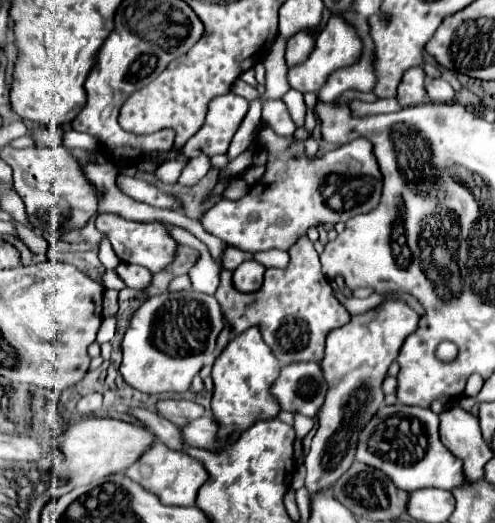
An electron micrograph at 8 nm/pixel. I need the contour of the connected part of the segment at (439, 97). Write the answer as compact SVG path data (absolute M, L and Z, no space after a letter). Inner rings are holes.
M429 79L425 89L431 101L451 101L455 97L453 87L445 79Z

